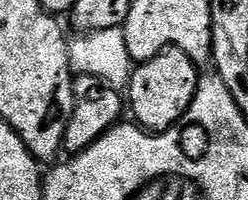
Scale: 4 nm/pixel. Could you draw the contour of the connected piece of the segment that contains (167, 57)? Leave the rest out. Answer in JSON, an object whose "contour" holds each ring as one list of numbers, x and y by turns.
{"contour":[[174,48,160,49,157,56,147,62,138,63,132,69,125,87,130,117,152,134,160,134,162,130,173,128,173,124,177,124,193,104,200,77,200,67,196,66,195,61,185,52]]}

